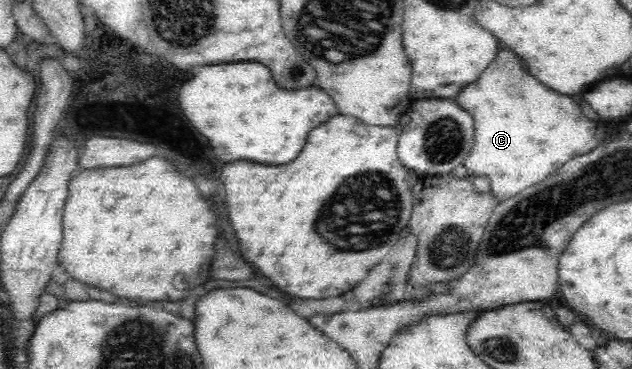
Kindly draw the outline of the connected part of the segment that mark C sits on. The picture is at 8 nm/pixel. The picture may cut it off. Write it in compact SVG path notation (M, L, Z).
M501 47L495 60L483 71L483 74L456 96L456 103L471 114L475 123L474 145L462 164L467 170L467 178L473 179L476 176L489 178L491 194L499 202L519 194L527 186L533 186L533 184L545 180L547 174L557 172L571 158L591 152L595 146L599 146L601 142L605 141L605 136L610 132L607 123L603 123L605 124L603 126L601 120L591 122L569 96L563 96L563 94L543 86L527 72L513 51L507 52L507 48Z

